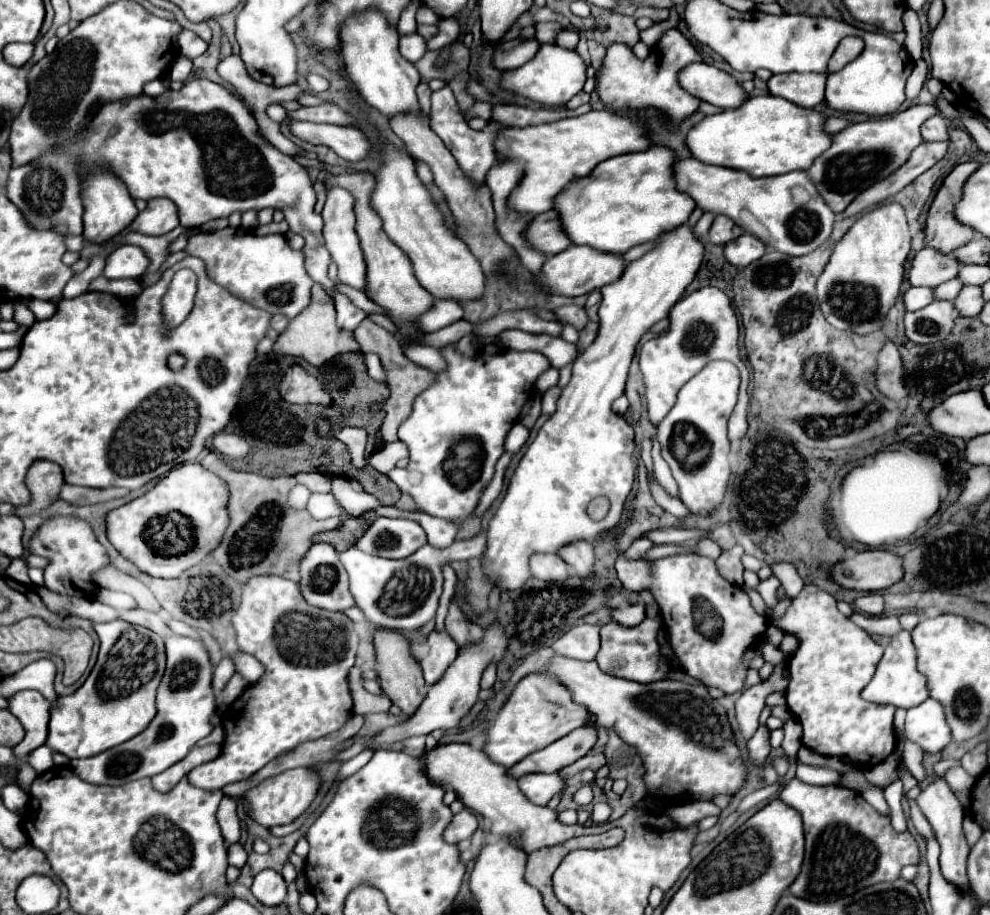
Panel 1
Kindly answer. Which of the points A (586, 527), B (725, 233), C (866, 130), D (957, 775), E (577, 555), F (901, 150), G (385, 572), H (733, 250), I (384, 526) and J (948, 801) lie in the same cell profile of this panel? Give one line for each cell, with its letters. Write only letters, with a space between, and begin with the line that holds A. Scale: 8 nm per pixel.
A
B
C F
D
E
G
H
I
J

